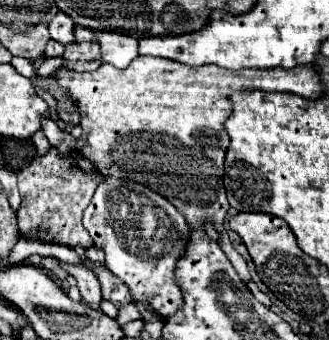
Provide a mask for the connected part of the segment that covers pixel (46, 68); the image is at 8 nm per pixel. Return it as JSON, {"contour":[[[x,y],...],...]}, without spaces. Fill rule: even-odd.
{"contour":[[[61,57],[55,58],[45,58],[39,69],[37,70],[37,74],[43,79],[49,78],[49,75],[58,68],[62,67],[63,59]]]}

